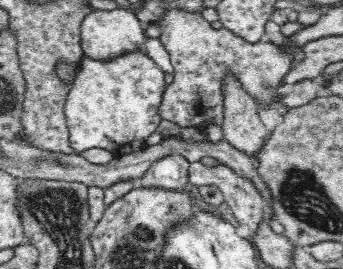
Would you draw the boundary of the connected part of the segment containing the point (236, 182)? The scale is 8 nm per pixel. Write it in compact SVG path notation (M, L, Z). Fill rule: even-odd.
M199 161L190 163L188 169L188 176L190 176L190 182L197 185L197 187L206 187L206 185L214 185L218 187L226 203L230 206L234 217L243 225L247 225L256 233L256 229L259 227L259 223L264 219L264 198L262 198L262 192L260 188L256 186L254 180L238 174L234 168L230 168L228 164L218 162L215 165L204 165Z

